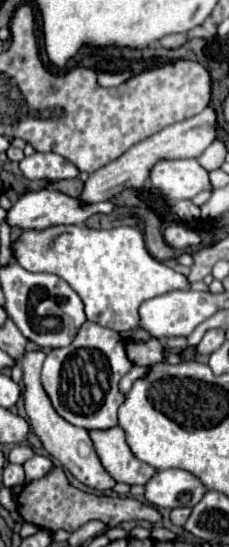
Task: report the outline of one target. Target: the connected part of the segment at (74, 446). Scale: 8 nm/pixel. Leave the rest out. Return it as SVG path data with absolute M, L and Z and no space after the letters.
M41 349L37 351L27 351L21 359L21 369L23 369L23 399L25 399L25 411L29 417L29 425L33 429L33 433L39 437L43 449L55 457L57 461L61 461L61 465L65 465L81 483L105 491L105 489L113 489L115 479L103 469L99 457L95 457L95 449L91 449L91 439L87 437L87 431L81 427L71 425L69 421L65 421L63 417L57 415L57 411L51 405L51 399L47 397L47 393L41 387L41 365L43 365L45 353Z

